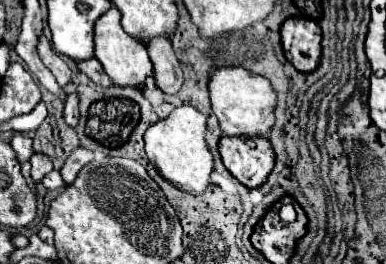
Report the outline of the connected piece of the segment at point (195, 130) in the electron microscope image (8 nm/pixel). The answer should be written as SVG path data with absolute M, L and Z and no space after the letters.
M190 105L176 107L168 119L162 119L148 127L144 133L146 155L158 173L176 185L178 189L200 195L212 183L210 175L214 171L214 157L206 143L206 117Z

